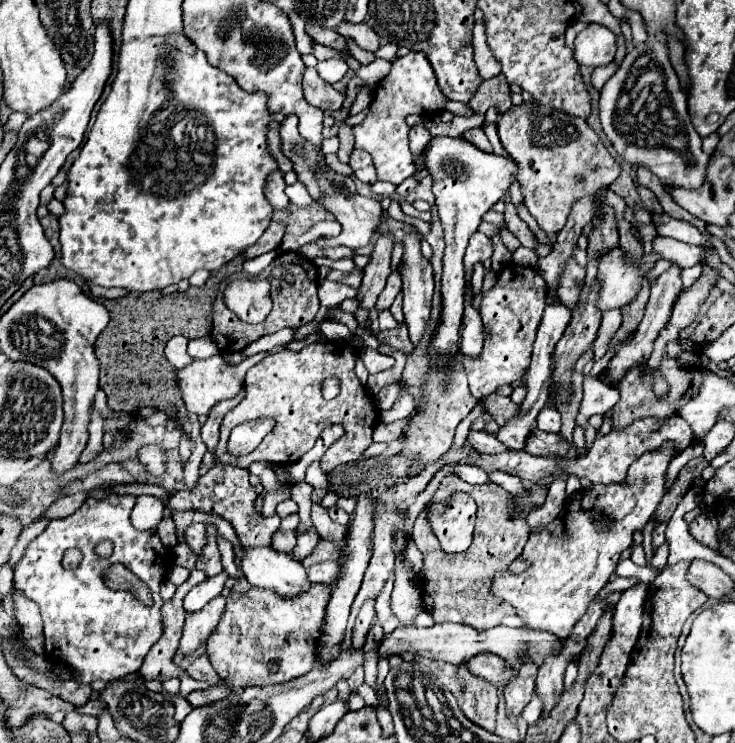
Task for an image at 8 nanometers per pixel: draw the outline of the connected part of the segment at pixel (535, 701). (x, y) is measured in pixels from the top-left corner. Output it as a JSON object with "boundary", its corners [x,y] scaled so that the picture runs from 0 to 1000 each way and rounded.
{"boundary":[[[727,934],[722,943],[710,957],[709,965],[718,973],[720,977],[727,976],[736,961],[737,952],[739,945],[729,934]]]}

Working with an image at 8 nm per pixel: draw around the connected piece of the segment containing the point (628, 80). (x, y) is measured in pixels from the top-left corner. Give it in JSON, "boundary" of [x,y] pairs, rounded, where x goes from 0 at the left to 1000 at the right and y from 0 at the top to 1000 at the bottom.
{"boundary":[[[882,48],[879,57],[865,59],[849,75],[844,92],[816,121],[816,162],[835,202],[857,221],[868,221],[887,229],[901,242],[901,248],[928,253],[952,253],[958,248],[958,231],[966,210],[955,205],[955,186],[939,164],[933,127],[925,118],[925,108],[912,86],[909,65],[901,51]]]}

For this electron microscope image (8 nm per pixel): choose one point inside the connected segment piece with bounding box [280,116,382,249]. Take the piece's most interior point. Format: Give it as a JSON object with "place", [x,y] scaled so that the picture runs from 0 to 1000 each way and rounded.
{"place":[487,291]}

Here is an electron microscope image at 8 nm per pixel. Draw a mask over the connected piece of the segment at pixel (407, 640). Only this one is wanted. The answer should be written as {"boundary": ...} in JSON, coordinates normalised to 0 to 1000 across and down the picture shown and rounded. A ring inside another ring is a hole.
{"boundary":[[[590,840],[588,845],[566,845],[566,843],[552,843],[552,845],[539,845],[533,853],[525,853],[522,861],[517,864],[514,883],[536,883],[536,880],[550,880],[561,878],[574,886],[585,888],[604,888],[612,894],[629,894],[639,883],[648,883],[648,878],[669,878],[680,883],[683,888],[697,888],[697,883],[705,883],[707,875],[716,875],[718,883],[729,883],[724,894],[735,896],[735,888],[746,880],[762,878],[765,861],[751,861],[751,856],[740,856],[740,851],[713,851],[710,845],[686,845],[686,843],[672,843],[667,848],[650,851],[642,843],[634,840]]]}

